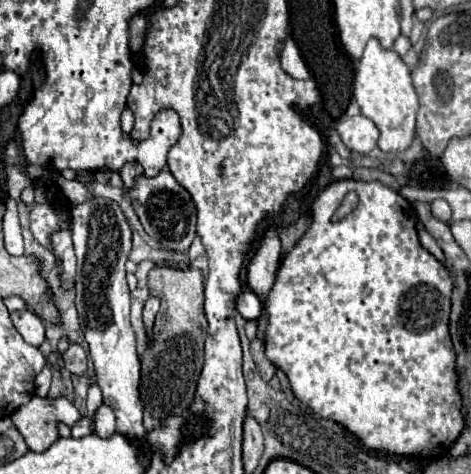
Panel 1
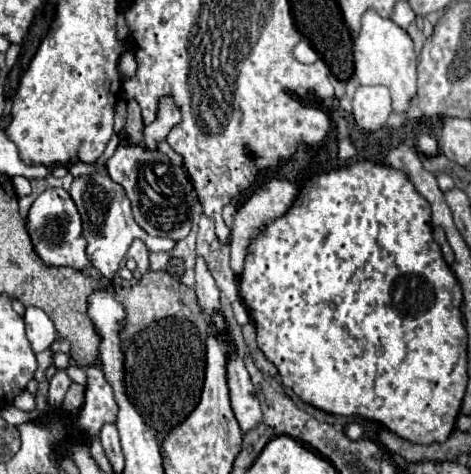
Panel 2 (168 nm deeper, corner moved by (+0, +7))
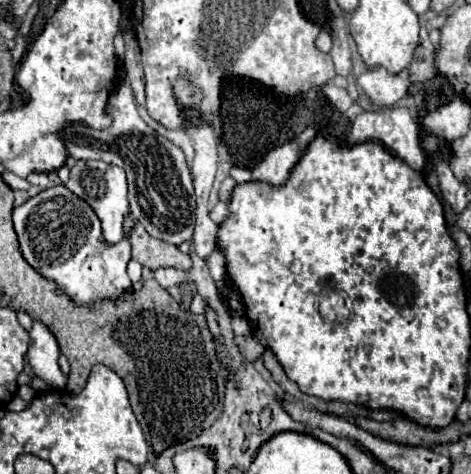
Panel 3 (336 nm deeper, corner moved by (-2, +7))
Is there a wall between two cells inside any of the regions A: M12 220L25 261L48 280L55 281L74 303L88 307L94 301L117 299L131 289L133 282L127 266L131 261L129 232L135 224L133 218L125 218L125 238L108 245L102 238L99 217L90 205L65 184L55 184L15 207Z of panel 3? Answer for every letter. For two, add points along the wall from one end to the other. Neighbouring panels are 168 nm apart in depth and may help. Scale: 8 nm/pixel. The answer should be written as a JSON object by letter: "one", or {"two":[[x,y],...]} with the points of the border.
{"A":"one"}

